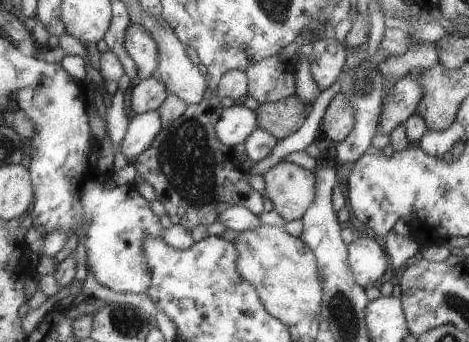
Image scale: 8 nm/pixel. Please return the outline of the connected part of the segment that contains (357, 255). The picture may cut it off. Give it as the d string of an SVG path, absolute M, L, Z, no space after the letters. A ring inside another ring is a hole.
M357 234L349 244L349 266L359 286L371 286L387 272L390 258L373 237Z

